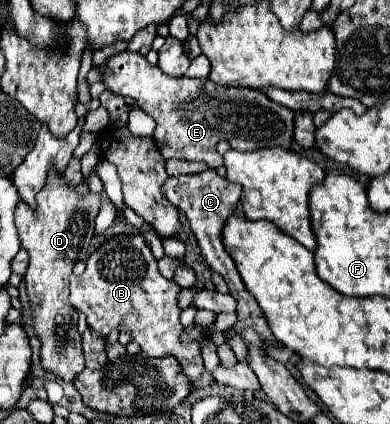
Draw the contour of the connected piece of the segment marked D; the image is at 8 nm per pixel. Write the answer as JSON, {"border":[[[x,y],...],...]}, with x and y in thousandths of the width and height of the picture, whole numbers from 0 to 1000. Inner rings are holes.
{"border":[[[128,399],[118,417],[118,436],[92,460],[92,493],[72,488],[56,469],[41,483],[41,535],[56,568],[56,583],[77,597],[77,630],[62,649],[72,700],[87,733],[87,781],[103,795],[108,823],[108,861],[133,875],[138,884],[159,889],[164,899],[185,899],[190,884],[200,884],[215,870],[215,833],[210,833],[210,800],[200,785],[200,738],[174,710],[174,653],[185,644],[185,630],[195,620],[195,601],[221,601],[231,568],[241,559],[241,517],[256,493],[256,460],[251,455],[195,455],[190,436],[179,436],[159,408]]]}

